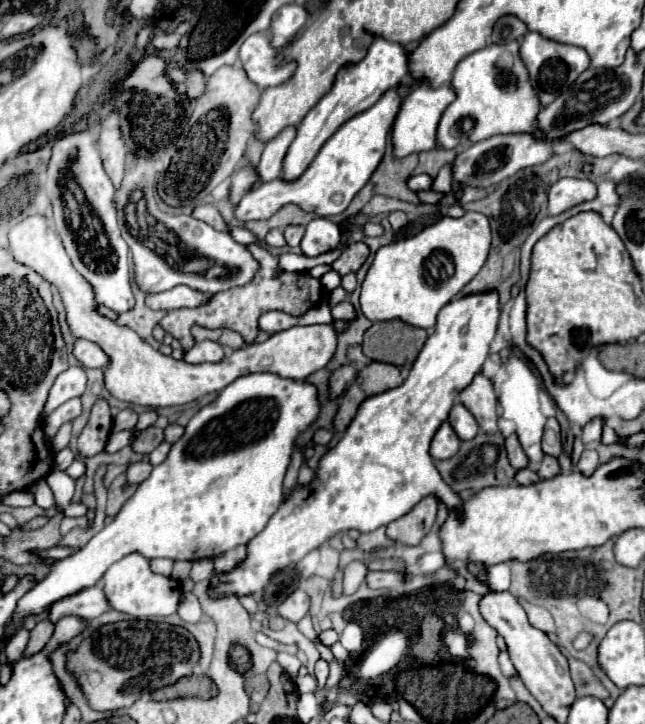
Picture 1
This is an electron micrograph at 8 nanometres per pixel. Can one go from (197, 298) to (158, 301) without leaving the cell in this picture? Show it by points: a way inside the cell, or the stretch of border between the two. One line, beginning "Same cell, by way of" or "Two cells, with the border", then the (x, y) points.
Same cell, by way of (177, 299)

